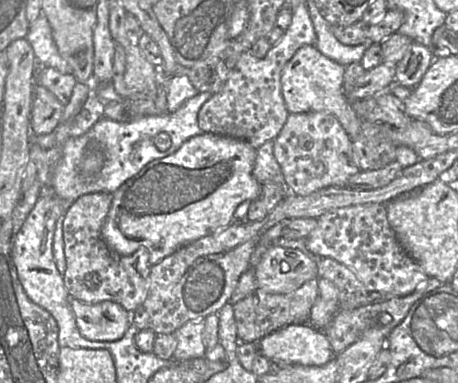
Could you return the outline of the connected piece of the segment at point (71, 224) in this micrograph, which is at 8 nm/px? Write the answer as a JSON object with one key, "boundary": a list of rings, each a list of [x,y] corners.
{"boundary":[[[108,192],[80,196],[69,207],[63,224],[66,270],[64,285],[72,298],[88,304],[112,301],[133,314],[145,301],[152,265],[150,252],[140,247],[135,253],[123,256],[113,251],[102,237],[102,228],[112,204]]]}

